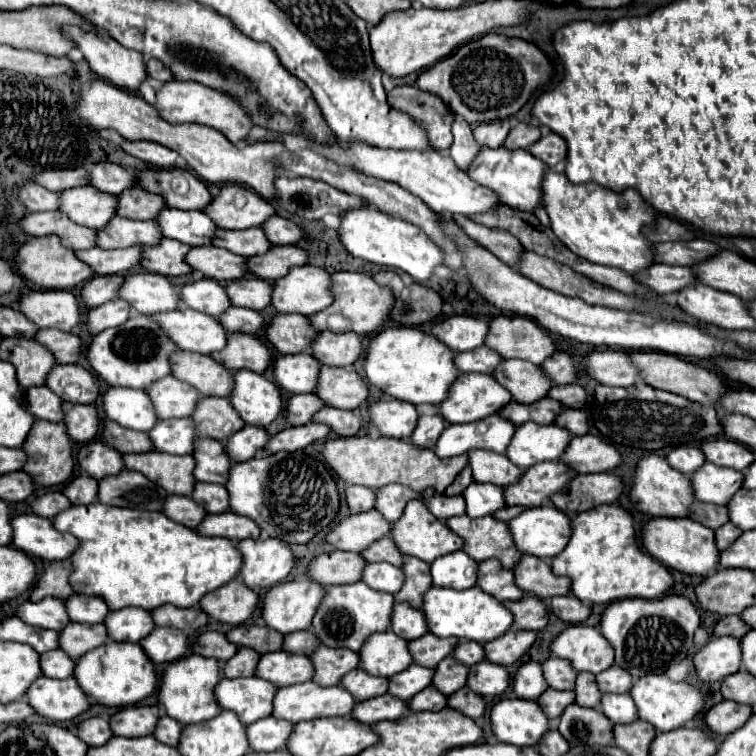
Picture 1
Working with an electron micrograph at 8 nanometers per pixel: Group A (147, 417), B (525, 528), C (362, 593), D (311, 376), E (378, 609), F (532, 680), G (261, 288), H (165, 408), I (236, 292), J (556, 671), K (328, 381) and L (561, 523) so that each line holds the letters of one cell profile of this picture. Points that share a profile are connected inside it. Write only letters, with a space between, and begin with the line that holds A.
A
B L
C E
D
F
G I
H
J
K

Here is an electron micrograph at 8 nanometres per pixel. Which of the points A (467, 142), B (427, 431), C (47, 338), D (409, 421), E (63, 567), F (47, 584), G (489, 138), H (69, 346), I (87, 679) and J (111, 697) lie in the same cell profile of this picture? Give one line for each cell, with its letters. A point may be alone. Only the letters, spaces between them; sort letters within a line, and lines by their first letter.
A
B
C H
D
E F
G
I J

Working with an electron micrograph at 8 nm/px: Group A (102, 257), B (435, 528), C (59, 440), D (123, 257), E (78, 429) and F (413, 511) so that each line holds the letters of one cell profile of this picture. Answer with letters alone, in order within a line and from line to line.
A D
B F
C
E

